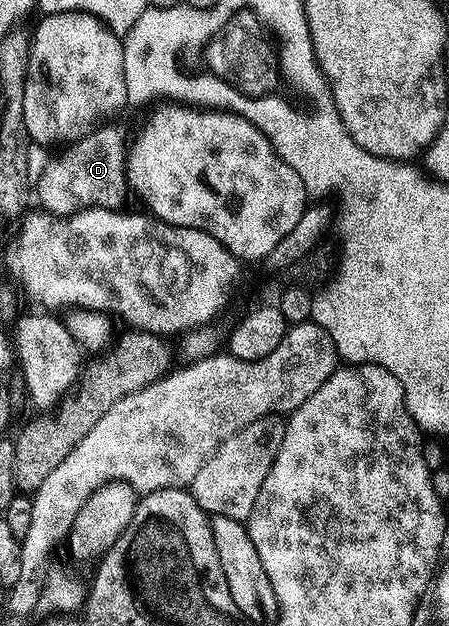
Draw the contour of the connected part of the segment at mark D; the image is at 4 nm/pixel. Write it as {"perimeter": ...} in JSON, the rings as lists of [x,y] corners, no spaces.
{"perimeter":[[[112,125],[98,127],[93,133],[77,142],[64,146],[56,159],[51,159],[39,175],[39,184],[34,184],[33,191],[39,194],[38,206],[53,215],[70,215],[72,211],[84,211],[86,207],[109,207],[119,209],[123,204],[125,192],[125,139]]]}

